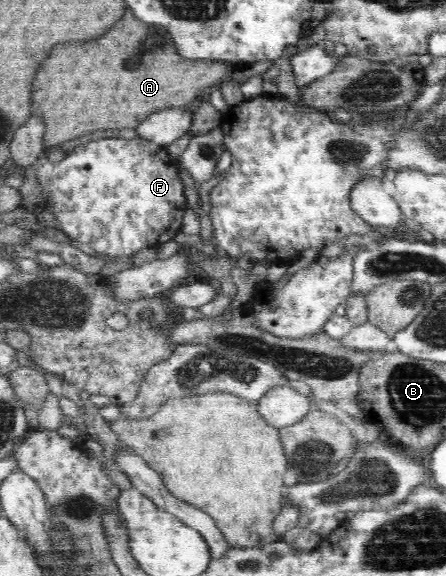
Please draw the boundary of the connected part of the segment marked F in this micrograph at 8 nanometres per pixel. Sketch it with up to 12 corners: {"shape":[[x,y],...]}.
{"shape":[[103,138],[31,169],[61,237],[131,257],[180,232],[166,146]]}

